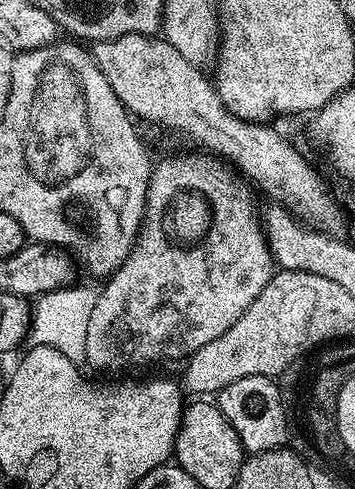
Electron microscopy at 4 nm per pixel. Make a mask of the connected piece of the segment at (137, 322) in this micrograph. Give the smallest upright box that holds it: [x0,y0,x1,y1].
[85,155,277,371]

